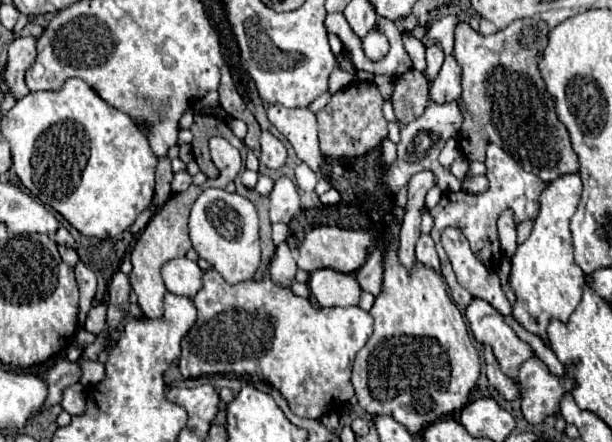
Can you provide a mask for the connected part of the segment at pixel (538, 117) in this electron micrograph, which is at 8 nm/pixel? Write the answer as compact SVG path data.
M518 19L510 23L506 29L482 37L476 33L470 25L460 23L456 27L456 39L454 39L454 57L458 65L462 67L462 105L466 111L466 121L462 125L458 143L462 153L470 161L484 161L486 159L486 145L494 141L496 145L502 145L506 153L510 153L518 163L522 163L522 169L538 175L542 181L550 183L566 173L578 173L578 155L570 147L570 135L566 133L566 127L558 121L556 115L556 101L546 93L546 83L542 81L542 75L538 73L538 57L542 49L546 49L550 27L542 19Z

